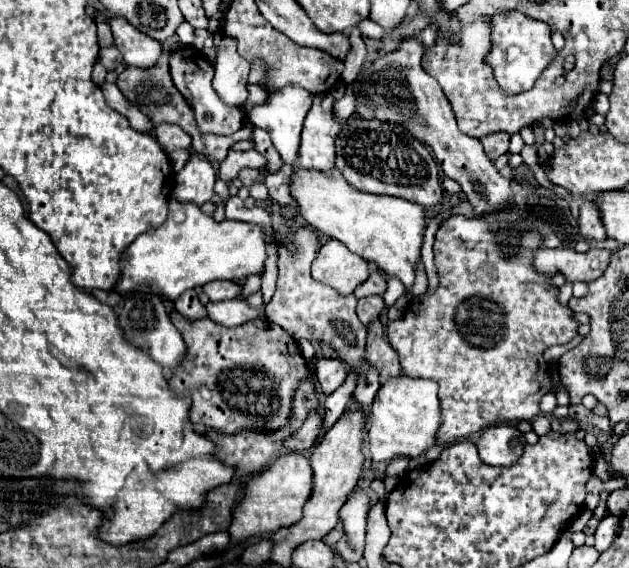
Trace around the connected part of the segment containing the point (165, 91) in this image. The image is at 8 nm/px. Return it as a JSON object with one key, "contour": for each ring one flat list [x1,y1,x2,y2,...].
{"contour":[[177,36,169,38,163,42,163,58,151,68,151,70,139,70,139,68,125,68,119,78,117,78,117,86,119,90,125,94,125,98,135,104,149,120,153,126,159,126,159,124,179,124,181,128,185,128,191,138,193,138,193,152,197,154,203,154,205,158,211,154,213,156,213,146,215,146,215,136,213,134,201,134,197,132,197,124,195,124,195,118,193,118,193,110,191,106,185,102,185,98,181,96,181,92,173,86,173,80,171,80,171,74,169,74,169,54,177,48,181,48,183,44,179,42]]}

